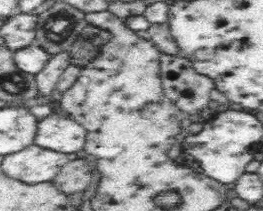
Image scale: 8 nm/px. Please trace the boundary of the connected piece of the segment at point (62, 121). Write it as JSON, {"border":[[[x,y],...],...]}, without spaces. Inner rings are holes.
{"border":[[[52,113],[38,121],[35,138],[39,147],[68,154],[82,150],[87,132],[86,128],[69,116]]]}

